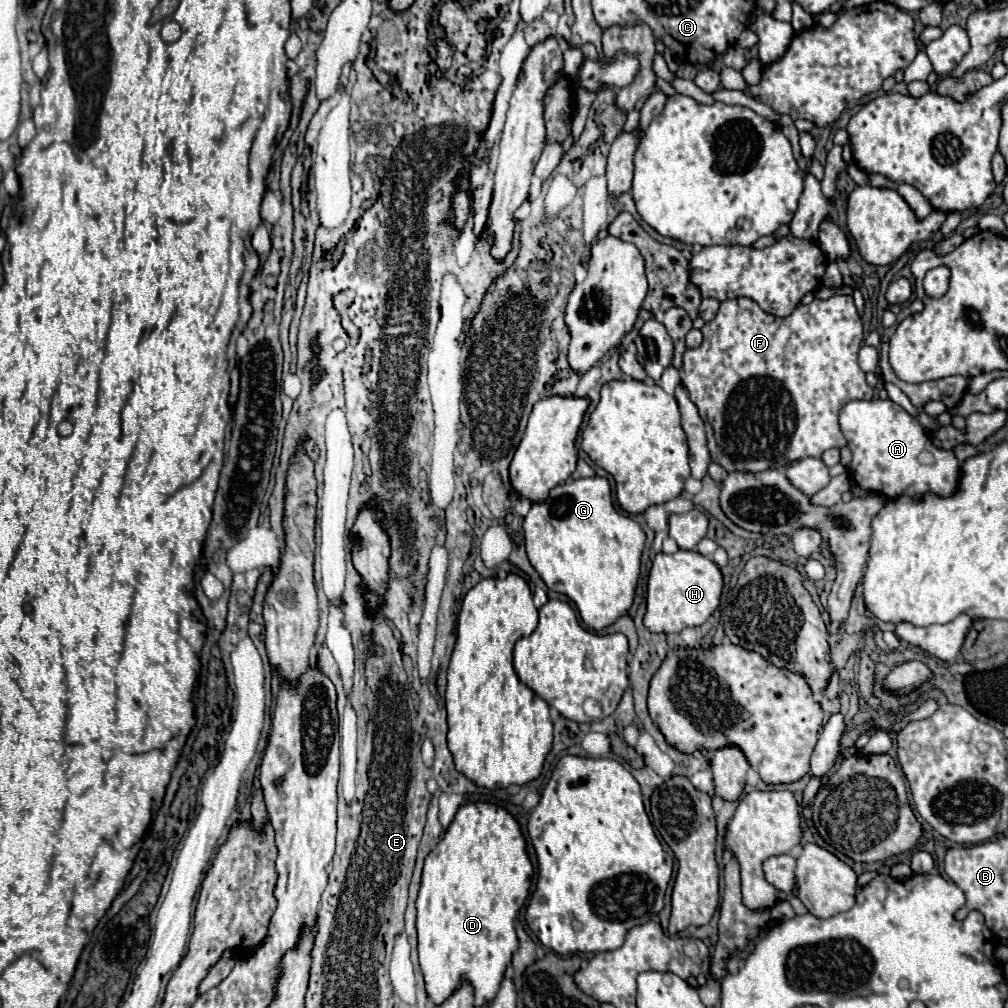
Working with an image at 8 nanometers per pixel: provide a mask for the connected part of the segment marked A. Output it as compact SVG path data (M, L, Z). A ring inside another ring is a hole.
M889 398L853 400L845 404L845 408L841 408L839 412L839 424L847 440L847 448L853 452L849 474L863 490L877 492L889 500L899 496L925 496L925 492L937 492L937 496L951 496L957 490L957 476L961 476L961 462L957 460L955 452L935 448L929 432Z

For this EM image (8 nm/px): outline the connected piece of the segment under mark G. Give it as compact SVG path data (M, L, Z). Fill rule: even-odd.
M579 478L555 486L545 502L531 506L523 532L533 568L551 590L575 602L589 628L601 630L631 608L645 532L615 510L607 478Z

